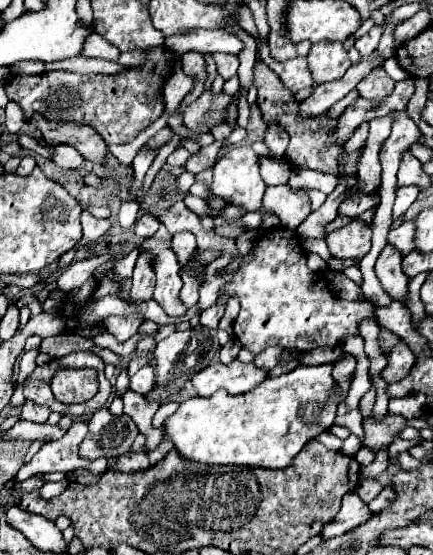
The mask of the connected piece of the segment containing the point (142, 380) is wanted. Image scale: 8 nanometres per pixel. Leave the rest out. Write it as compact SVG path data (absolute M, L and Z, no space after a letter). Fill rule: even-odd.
M147 365L142 367L133 377L130 377L129 388L141 395L146 395L155 387L154 381L154 371L155 369Z

